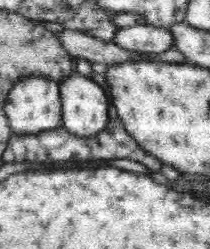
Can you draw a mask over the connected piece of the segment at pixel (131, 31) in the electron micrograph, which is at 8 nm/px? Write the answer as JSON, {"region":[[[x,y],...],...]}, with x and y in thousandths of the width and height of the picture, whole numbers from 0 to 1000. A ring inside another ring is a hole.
{"region":[[[700,88],[571,112],[533,169],[571,193],[700,217],[757,217],[833,189],[814,129]]]}

